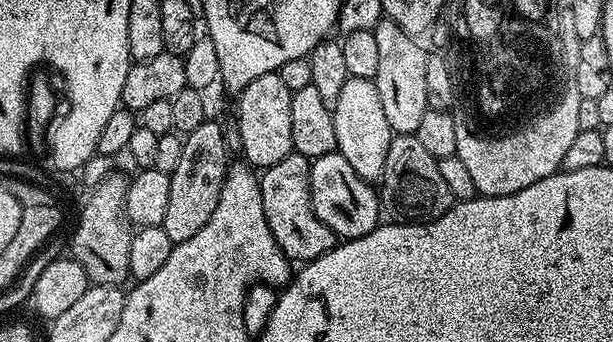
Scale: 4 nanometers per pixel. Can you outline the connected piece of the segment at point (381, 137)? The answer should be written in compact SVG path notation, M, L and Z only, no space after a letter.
M349 76L339 91L339 99L331 107L335 123L337 152L351 163L355 175L370 183L380 182L383 175L383 163L387 163L387 147L391 147L394 131L387 123L387 114L383 112L383 103L379 100L379 87L374 79L355 79Z

